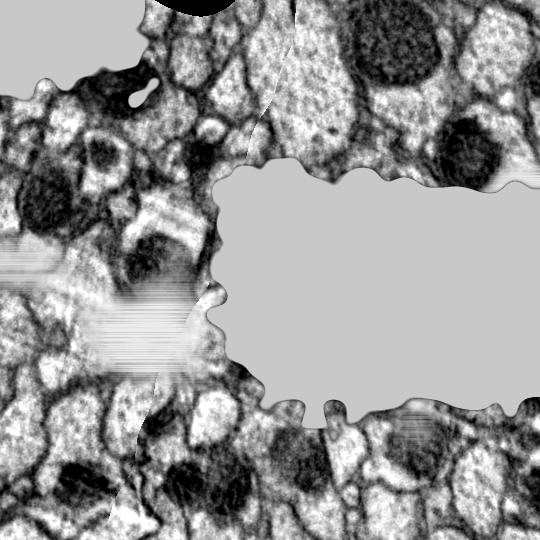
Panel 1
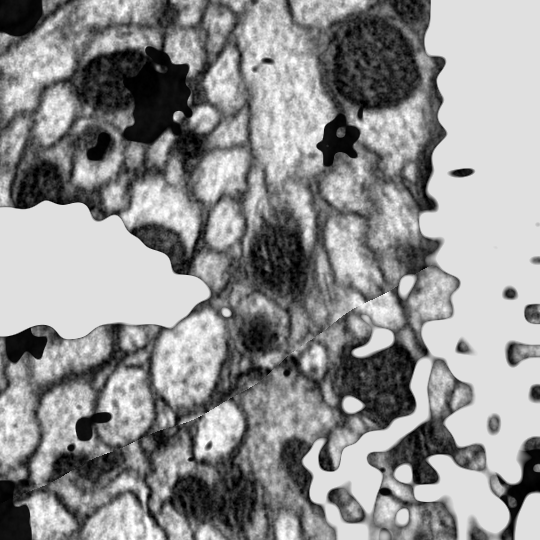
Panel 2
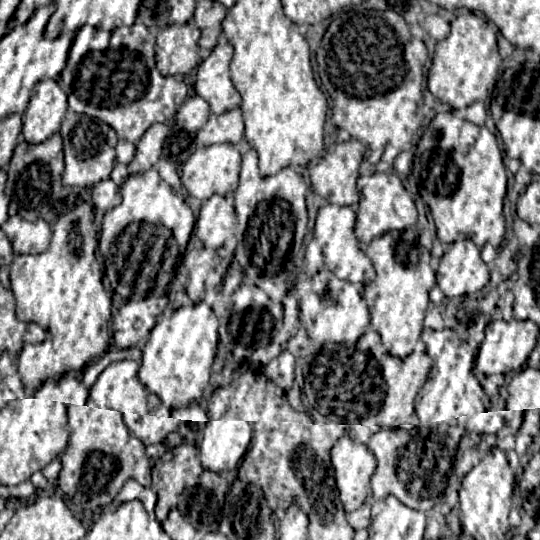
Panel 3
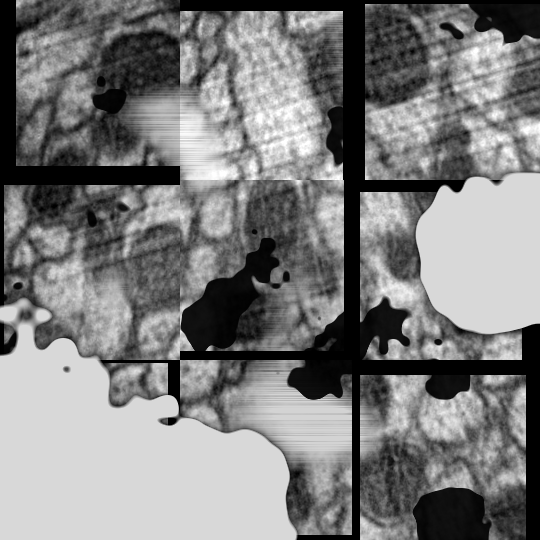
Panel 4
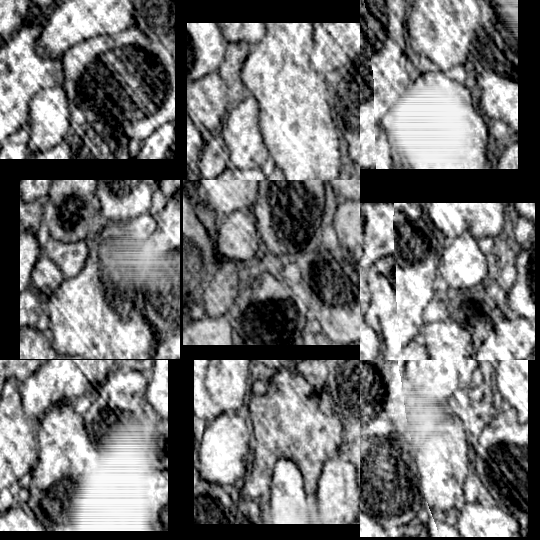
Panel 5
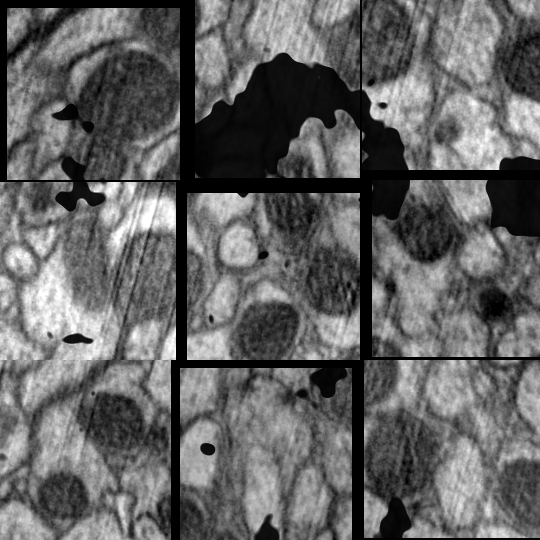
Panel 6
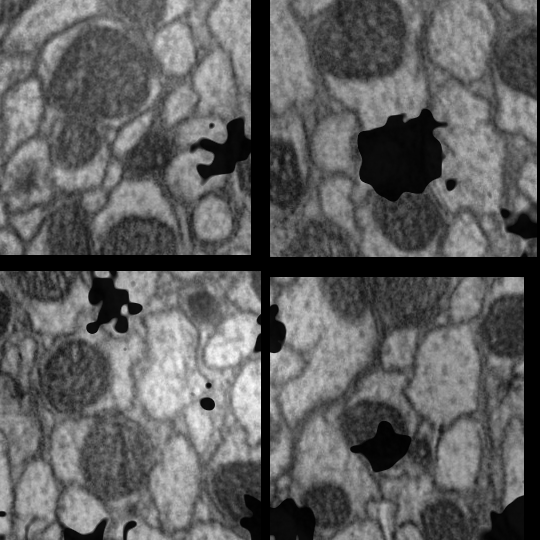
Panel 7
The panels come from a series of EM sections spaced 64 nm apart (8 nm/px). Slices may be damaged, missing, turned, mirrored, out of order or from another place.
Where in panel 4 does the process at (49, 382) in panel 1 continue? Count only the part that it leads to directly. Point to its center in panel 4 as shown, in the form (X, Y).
(82, 296)

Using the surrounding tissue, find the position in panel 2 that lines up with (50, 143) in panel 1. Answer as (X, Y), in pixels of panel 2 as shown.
(44, 131)

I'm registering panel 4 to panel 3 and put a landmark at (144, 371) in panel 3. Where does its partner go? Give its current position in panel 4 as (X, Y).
(151, 373)

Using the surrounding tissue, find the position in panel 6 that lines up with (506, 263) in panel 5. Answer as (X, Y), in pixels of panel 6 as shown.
(526, 257)

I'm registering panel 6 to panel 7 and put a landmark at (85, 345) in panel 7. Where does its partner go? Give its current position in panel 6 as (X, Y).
(376, 342)

